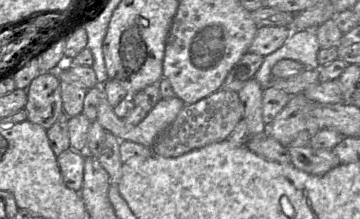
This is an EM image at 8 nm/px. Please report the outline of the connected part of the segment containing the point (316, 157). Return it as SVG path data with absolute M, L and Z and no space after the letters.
M309 145L287 148L293 166L311 175L324 175L341 164L338 156L329 149L316 149Z

